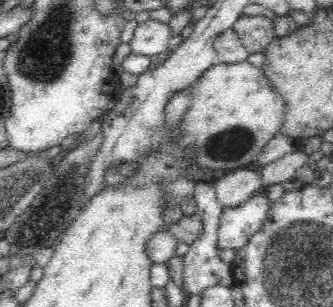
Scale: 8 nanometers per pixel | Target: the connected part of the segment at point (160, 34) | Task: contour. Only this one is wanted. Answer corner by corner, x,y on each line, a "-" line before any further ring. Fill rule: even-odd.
151,18
137,23
134,34
129,42
131,53
137,55
159,55
167,50
172,37
168,23
161,23

